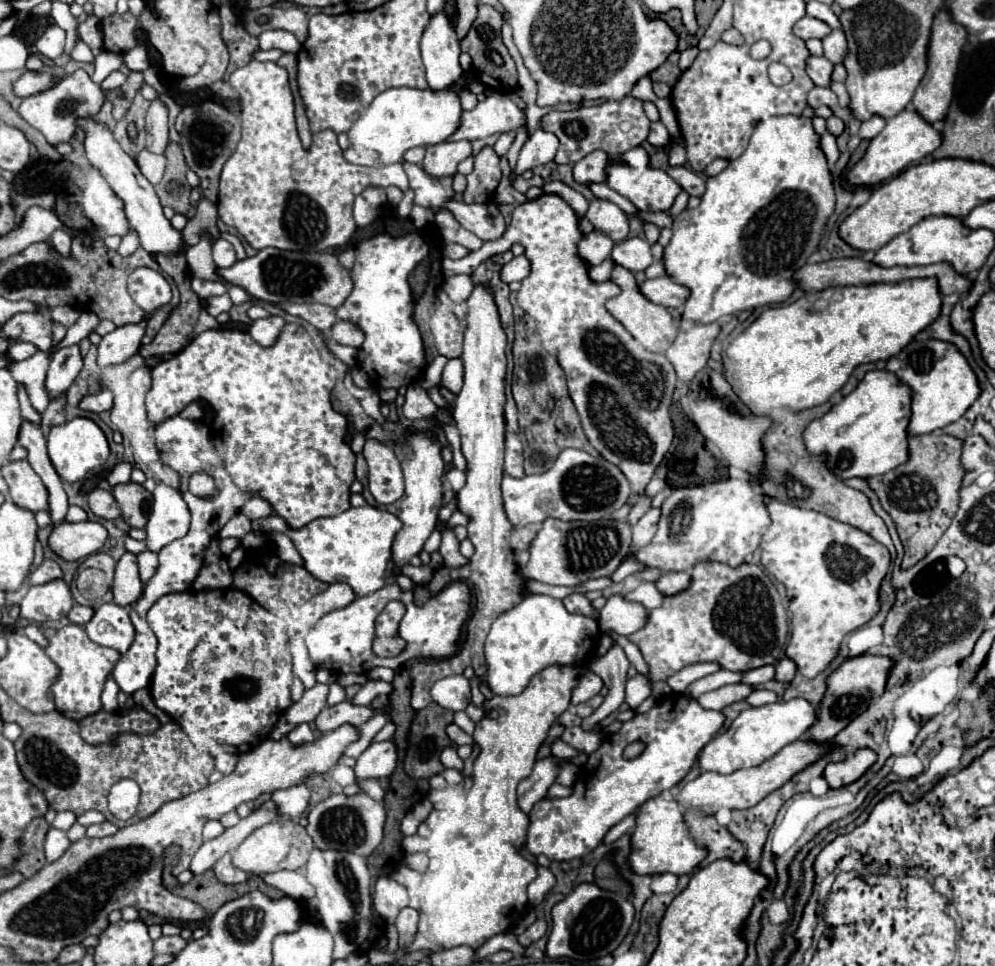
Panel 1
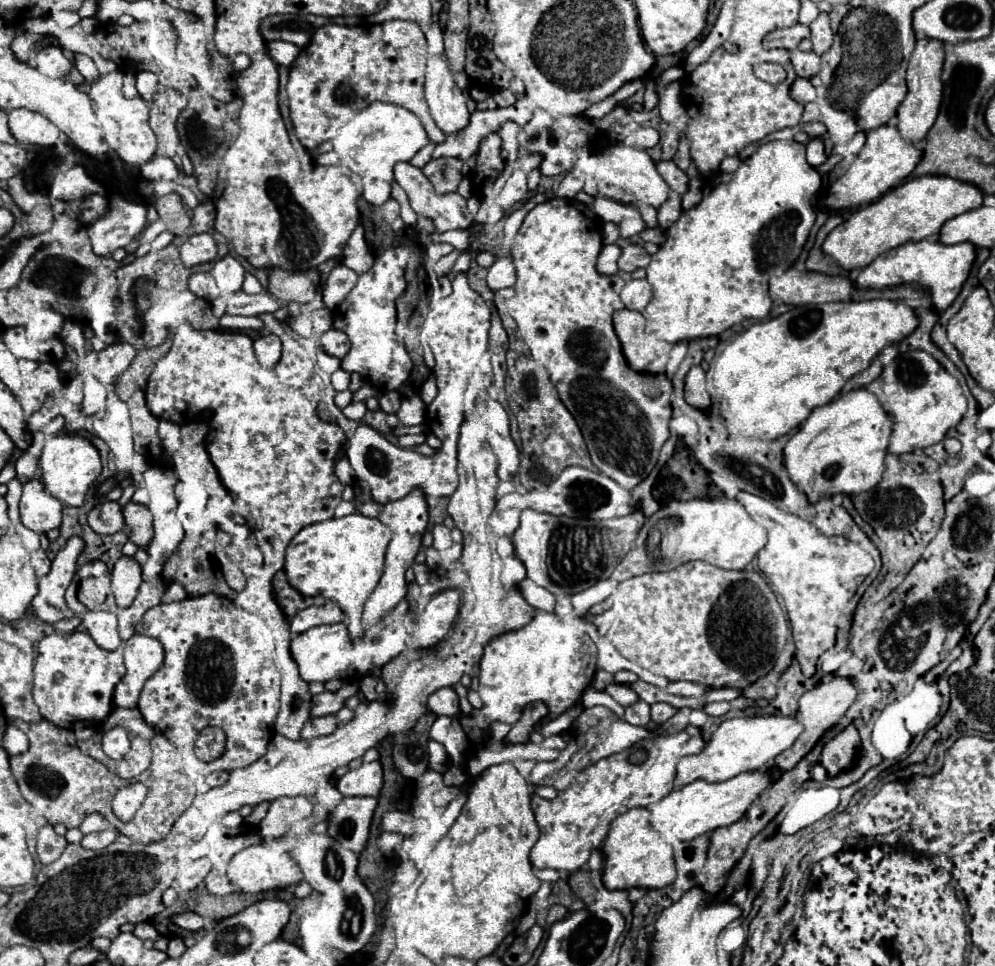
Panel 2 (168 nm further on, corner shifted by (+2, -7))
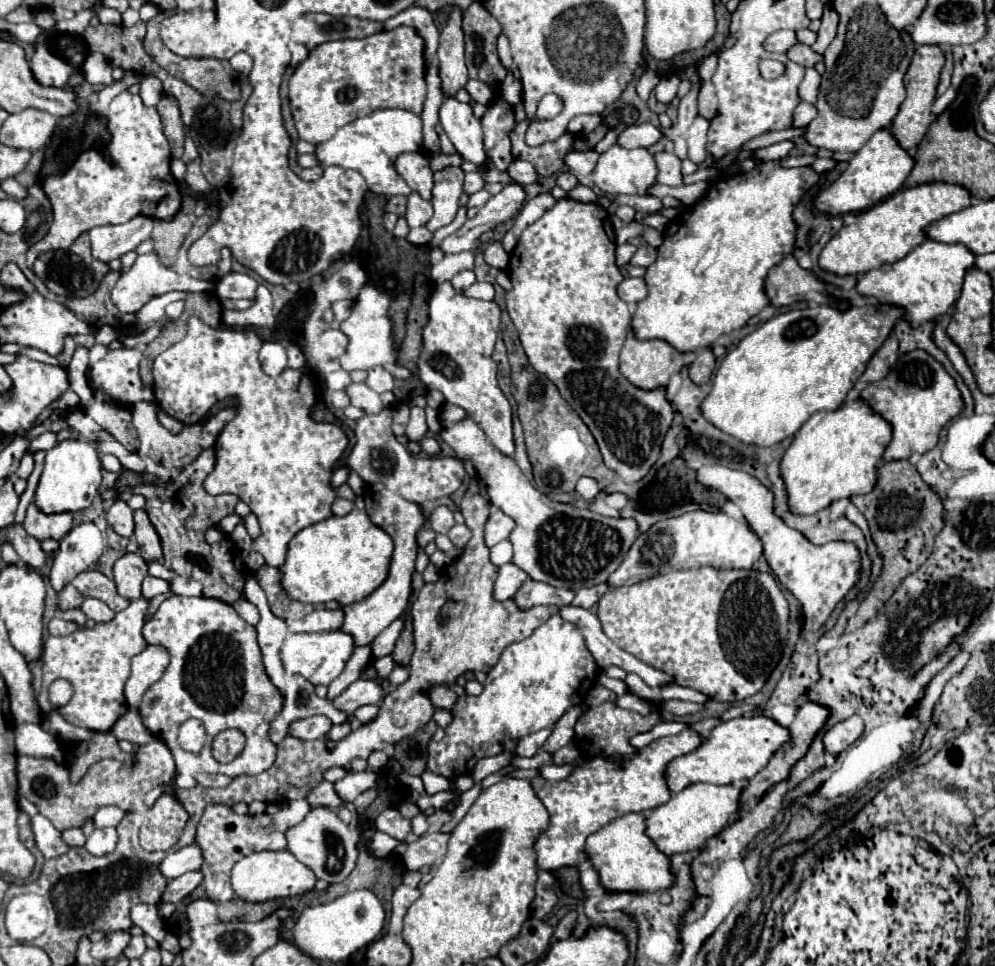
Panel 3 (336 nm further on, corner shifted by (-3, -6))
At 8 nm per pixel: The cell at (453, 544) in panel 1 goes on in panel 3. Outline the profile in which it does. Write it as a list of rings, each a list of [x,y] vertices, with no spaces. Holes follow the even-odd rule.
[[[437,507],[431,515],[429,515],[429,523],[431,523],[431,529],[435,533],[449,533],[449,529],[455,525],[455,519],[453,519],[453,511],[447,509],[447,507]]]

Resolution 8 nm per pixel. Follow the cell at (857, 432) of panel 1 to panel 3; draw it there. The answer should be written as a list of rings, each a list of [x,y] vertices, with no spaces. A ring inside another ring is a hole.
[[[865,399],[845,401],[845,405],[835,411],[819,411],[811,415],[809,421],[795,433],[793,443],[789,445],[781,461],[781,477],[787,487],[791,511],[799,515],[813,515],[829,507],[837,499],[873,491],[873,487],[877,485],[877,465],[883,459],[883,453],[891,437],[893,437],[891,425],[879,413],[875,413]]]

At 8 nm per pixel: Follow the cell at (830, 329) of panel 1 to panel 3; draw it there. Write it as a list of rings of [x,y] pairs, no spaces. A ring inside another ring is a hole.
[[[833,305],[793,309],[781,313],[749,333],[719,365],[713,391],[701,403],[705,419],[709,419],[723,433],[733,435],[739,441],[755,445],[775,445],[785,437],[791,437],[817,411],[835,411],[849,389],[855,385],[869,363],[869,359],[879,351],[891,331],[881,331],[879,327],[869,327],[867,307],[851,305],[847,311],[839,311]]]

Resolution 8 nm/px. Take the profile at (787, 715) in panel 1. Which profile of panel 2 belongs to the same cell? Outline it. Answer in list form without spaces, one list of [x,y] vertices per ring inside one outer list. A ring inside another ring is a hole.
[[[740,716],[740,718],[728,718],[724,720],[712,740],[706,744],[706,748],[700,754],[694,756],[684,756],[680,758],[676,766],[676,784],[684,786],[690,784],[698,778],[704,778],[706,782],[722,782],[728,780],[740,772],[750,772],[750,770],[760,770],[772,764],[772,760],[788,750],[804,726],[794,718],[794,716]]]

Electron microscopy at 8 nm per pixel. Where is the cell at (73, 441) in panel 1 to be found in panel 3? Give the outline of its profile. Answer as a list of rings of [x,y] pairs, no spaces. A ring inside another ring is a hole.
[[[65,439],[59,441],[55,447],[51,447],[45,455],[45,467],[37,485],[37,497],[35,503],[45,513],[59,513],[59,511],[71,511],[77,513],[81,509],[91,507],[93,499],[99,493],[101,487],[101,461],[99,453],[89,441],[81,439]]]

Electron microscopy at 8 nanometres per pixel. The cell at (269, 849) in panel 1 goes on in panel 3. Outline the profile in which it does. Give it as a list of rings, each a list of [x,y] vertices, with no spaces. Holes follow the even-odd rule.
[[[287,849],[285,851],[259,851],[259,853],[245,855],[241,861],[235,863],[233,873],[231,873],[233,891],[251,903],[307,893],[315,887],[315,881],[317,881],[315,873],[307,865],[299,863]]]

